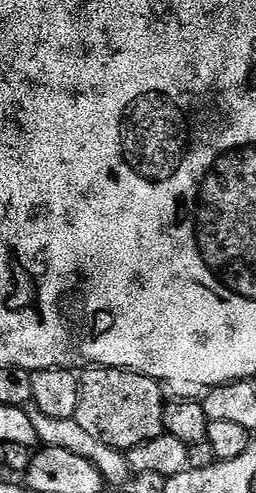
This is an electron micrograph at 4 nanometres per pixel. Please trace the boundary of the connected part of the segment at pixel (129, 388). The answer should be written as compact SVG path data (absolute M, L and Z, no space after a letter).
M89 369L82 375L85 376L79 379L81 392L75 418L88 436L128 453L166 434L167 400L158 380L120 369Z

